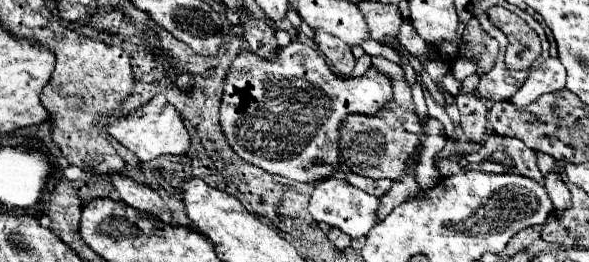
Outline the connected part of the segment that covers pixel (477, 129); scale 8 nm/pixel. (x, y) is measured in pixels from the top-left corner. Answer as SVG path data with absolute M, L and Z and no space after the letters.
M459 93L457 95L457 107L461 111L461 127L471 141L481 141L483 133L487 129L487 107L485 103L473 93Z

